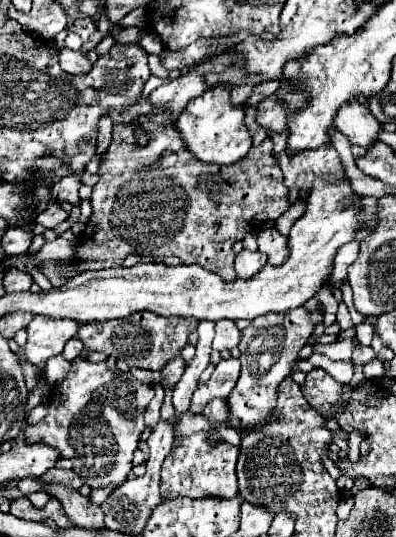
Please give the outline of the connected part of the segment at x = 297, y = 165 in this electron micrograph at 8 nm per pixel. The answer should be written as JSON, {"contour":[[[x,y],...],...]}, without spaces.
{"contour":[[[287,132],[271,134],[271,138],[273,152],[285,176],[285,186],[311,186],[311,182],[315,178],[323,178],[323,174],[343,174],[341,160],[333,148],[305,150],[303,154],[289,158],[285,150]]]}

